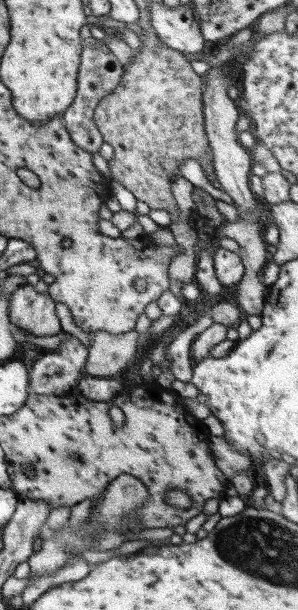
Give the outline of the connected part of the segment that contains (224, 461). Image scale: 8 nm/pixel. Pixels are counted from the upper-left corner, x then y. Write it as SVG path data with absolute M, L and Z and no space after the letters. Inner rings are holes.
M211 436L211 456L215 460L217 468L231 479L241 471L249 471L251 467L251 459L247 454L237 452L224 437Z

